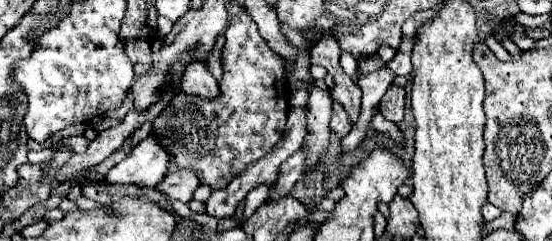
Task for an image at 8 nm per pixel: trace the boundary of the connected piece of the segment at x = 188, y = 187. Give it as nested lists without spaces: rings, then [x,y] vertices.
[[[179,169],[179,171],[167,173],[165,179],[155,189],[163,195],[169,195],[171,199],[187,203],[197,187],[199,187],[199,179],[195,177],[195,173],[189,169]]]

